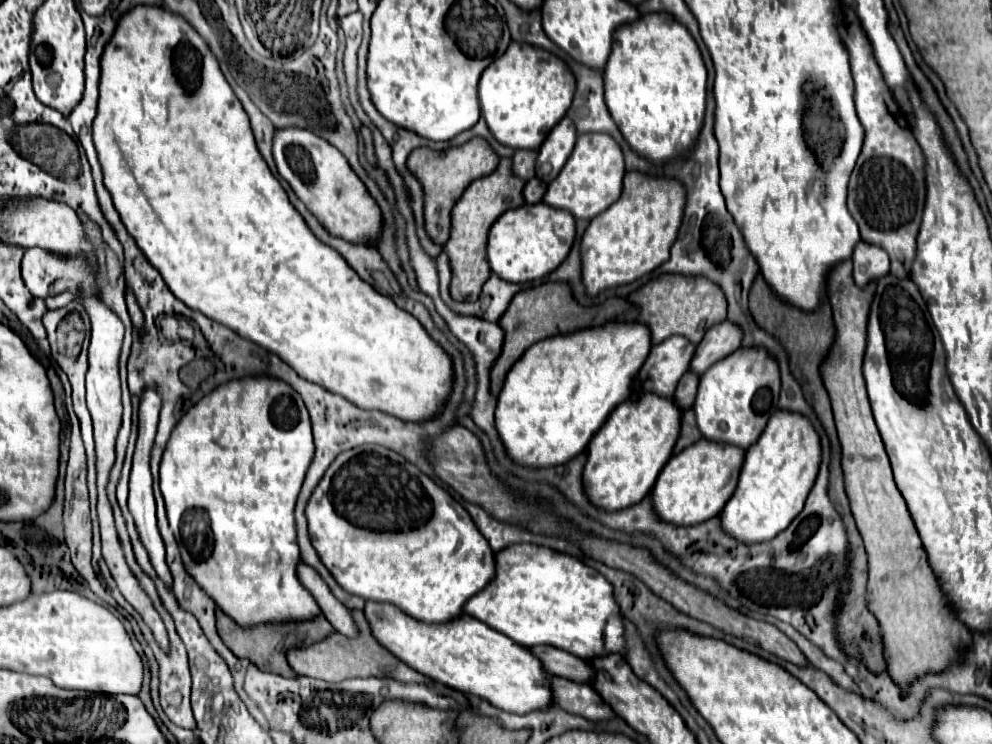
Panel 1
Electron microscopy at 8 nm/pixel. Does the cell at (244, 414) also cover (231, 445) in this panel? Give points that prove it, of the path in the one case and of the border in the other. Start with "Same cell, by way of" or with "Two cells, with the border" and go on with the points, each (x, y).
Same cell, by way of (232, 416), (233, 443)

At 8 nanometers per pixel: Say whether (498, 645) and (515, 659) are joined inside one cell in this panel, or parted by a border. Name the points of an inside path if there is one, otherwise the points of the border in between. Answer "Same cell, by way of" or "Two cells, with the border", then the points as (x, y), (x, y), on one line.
Same cell, by way of (509, 651)

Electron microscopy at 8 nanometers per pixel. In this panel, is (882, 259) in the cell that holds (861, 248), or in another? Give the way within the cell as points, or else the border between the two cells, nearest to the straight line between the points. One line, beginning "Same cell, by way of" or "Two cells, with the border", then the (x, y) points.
Same cell, by way of (872, 256)

